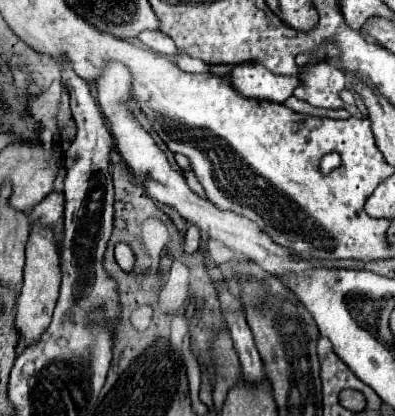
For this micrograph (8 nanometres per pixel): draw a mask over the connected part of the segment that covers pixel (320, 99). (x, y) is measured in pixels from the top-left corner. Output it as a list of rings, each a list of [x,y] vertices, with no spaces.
[[[323,62],[319,66],[307,68],[301,76],[301,82],[303,86],[295,90],[301,100],[319,108],[343,108],[343,100],[339,94],[345,88],[345,74],[333,64]]]

